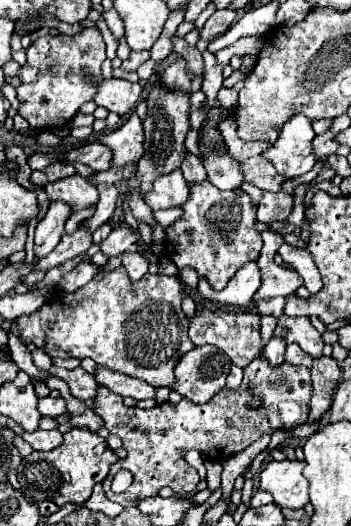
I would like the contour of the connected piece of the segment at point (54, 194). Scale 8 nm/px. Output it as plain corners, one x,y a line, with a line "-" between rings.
73,174
73,176
61,178
53,184
47,184
45,192
49,194
51,200
63,200
63,202
71,204
73,212
93,206
99,200
97,188
91,182
87,182
85,178
81,178
79,174

